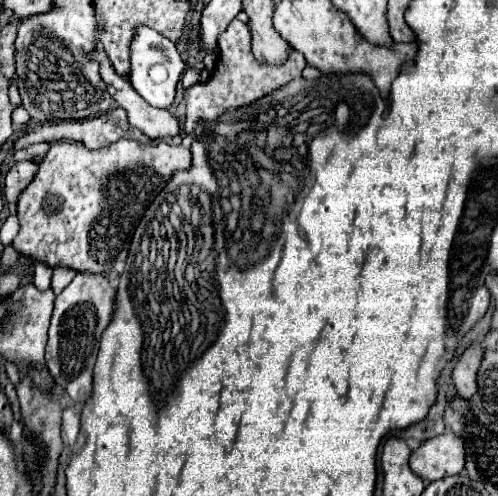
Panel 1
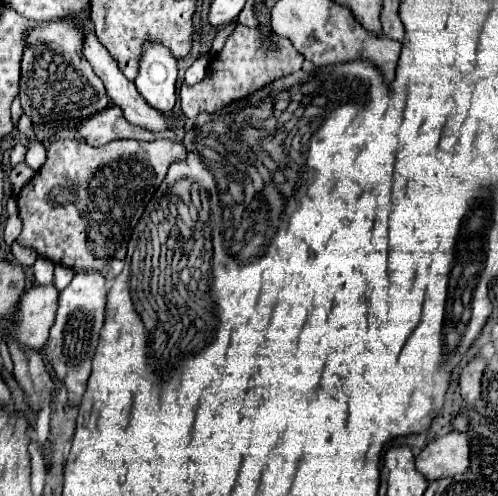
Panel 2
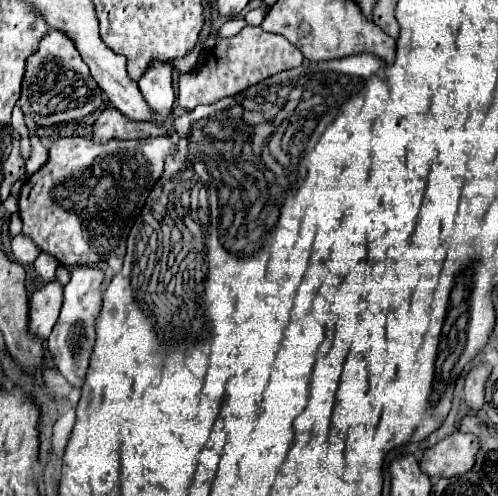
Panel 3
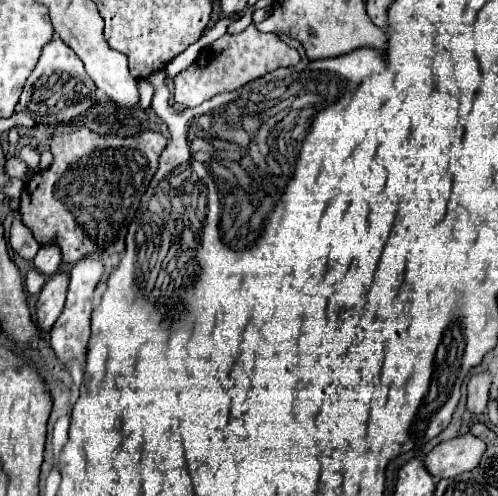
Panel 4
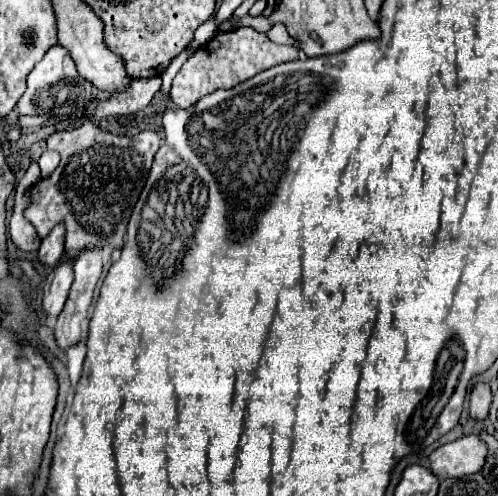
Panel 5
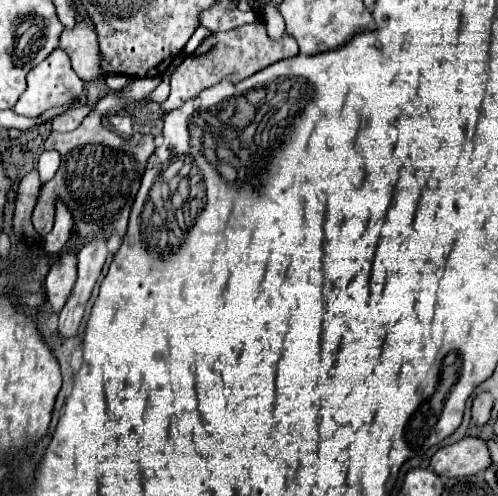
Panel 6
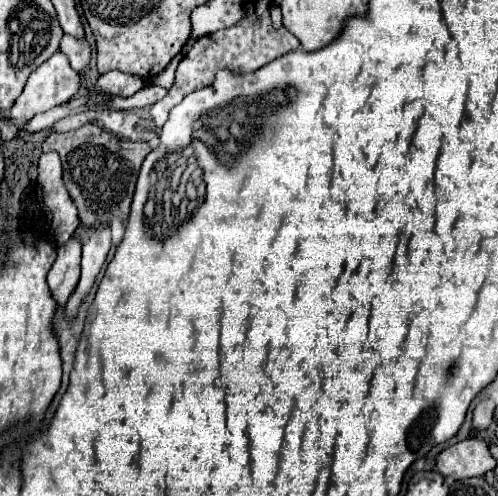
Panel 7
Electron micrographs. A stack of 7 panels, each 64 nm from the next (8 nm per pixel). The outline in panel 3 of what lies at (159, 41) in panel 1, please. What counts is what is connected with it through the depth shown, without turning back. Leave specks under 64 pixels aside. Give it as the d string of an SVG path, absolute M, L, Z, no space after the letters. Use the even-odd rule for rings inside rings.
M152 60L146 72L138 80L138 88L150 108L160 116L170 116L174 104L174 88L172 88L172 62Z

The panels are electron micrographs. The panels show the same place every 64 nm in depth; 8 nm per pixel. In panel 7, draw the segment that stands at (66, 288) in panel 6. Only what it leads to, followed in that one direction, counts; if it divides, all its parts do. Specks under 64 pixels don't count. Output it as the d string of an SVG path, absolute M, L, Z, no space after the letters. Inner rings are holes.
M70 238L68 244L58 248L58 258L48 272L48 286L50 286L50 292L52 292L58 308L62 308L66 304L66 300L70 298L70 294L74 292L74 288L78 284L80 252L82 252L80 240Z

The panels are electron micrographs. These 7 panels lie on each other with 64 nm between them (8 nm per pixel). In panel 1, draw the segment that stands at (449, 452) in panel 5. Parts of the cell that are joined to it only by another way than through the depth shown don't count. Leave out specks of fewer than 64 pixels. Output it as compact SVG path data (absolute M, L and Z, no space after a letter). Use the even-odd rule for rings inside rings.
M454 432L426 440L410 454L410 468L424 480L440 480L464 468L464 442Z

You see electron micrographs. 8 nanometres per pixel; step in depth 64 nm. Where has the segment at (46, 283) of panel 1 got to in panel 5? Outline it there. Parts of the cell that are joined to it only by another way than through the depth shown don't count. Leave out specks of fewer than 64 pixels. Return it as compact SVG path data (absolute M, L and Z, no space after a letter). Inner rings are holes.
M58 224L48 234L48 238L42 240L40 250L38 250L38 262L48 268L54 268L60 262L62 254L64 254L64 226Z

